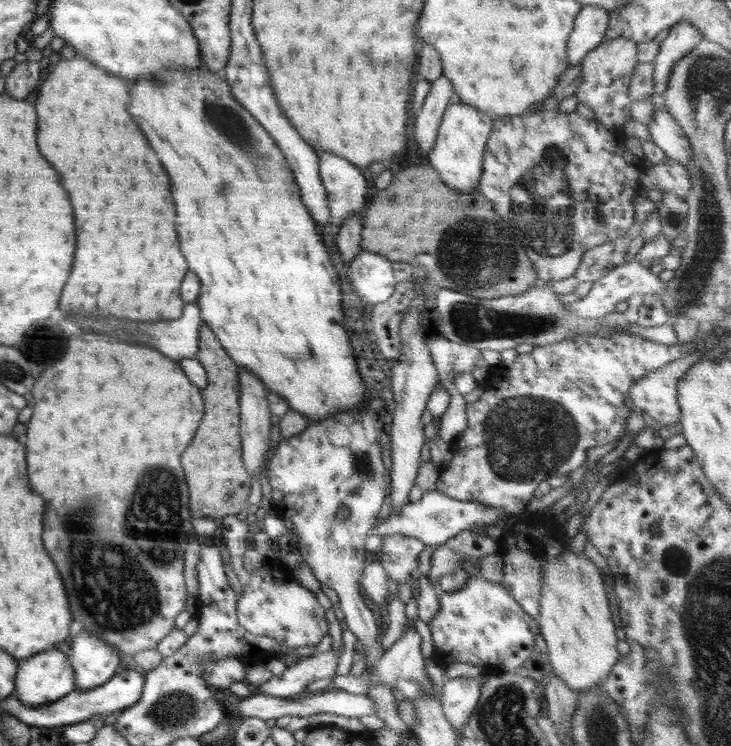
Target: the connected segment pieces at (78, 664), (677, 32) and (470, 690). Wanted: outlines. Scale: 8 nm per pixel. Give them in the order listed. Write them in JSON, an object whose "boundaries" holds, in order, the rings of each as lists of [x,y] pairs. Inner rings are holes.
{"boundaries":[[[[80,632],[70,638],[68,662],[74,669],[75,690],[94,689],[116,674],[120,656],[116,647],[106,643],[102,636]]],[[[688,21],[674,23],[666,38],[660,43],[659,53],[653,61],[654,90],[656,95],[662,95],[667,89],[672,67],[689,50],[692,50],[703,39],[702,33]]],[[[454,678],[440,689],[440,702],[448,722],[461,729],[470,718],[481,695],[480,678]]]]}

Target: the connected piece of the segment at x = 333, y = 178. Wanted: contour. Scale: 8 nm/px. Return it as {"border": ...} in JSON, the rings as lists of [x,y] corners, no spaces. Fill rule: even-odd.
{"border":[[[326,151],[317,152],[319,175],[326,190],[331,222],[342,225],[355,212],[362,214],[368,204],[368,184],[354,164]]]}

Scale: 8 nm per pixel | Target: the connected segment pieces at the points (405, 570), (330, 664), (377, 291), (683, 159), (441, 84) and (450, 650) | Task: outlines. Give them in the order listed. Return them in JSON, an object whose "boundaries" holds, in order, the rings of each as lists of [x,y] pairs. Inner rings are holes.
{"boundaries":[[[[386,536],[378,555],[387,576],[397,583],[406,582],[409,574],[418,568],[418,554],[424,546],[421,540],[411,536]]],[[[342,648],[332,649],[326,654],[316,652],[287,668],[280,678],[273,677],[264,685],[250,687],[252,694],[258,694],[256,691],[260,691],[263,695],[283,699],[300,694],[314,681],[332,677],[336,673],[342,652]]],[[[361,251],[348,265],[347,271],[355,293],[370,307],[392,296],[398,283],[394,278],[392,262],[377,252]]],[[[655,107],[654,115],[646,126],[652,136],[652,142],[662,150],[668,159],[682,165],[692,161],[688,138],[666,107],[661,109]]],[[[444,75],[431,84],[420,111],[415,114],[414,140],[419,146],[416,161],[426,161],[428,153],[436,145],[444,113],[454,98],[452,83]]],[[[474,576],[460,590],[440,592],[438,614],[428,624],[435,649],[431,659],[441,668],[446,668],[453,662],[467,662],[473,666],[480,666],[484,674],[488,675],[517,671],[534,653],[535,640],[540,637],[538,624],[538,620],[524,613],[522,607],[501,583],[493,583],[480,576]]]]}

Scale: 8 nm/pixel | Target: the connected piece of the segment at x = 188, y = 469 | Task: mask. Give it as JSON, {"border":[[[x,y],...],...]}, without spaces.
{"border":[[[202,324],[199,330],[197,359],[206,369],[208,384],[200,390],[205,405],[203,419],[192,444],[182,454],[182,468],[190,488],[192,518],[222,518],[236,515],[248,506],[251,478],[242,460],[240,436],[240,385],[235,362],[223,349],[212,329]]]}

